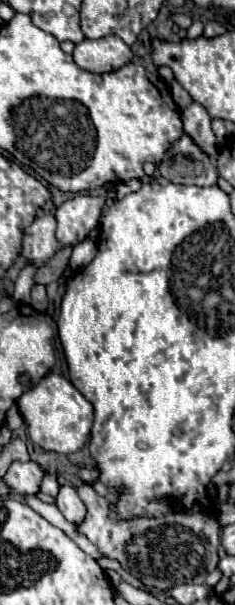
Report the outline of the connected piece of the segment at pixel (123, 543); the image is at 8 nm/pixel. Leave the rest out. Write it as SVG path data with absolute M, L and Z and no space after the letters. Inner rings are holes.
M91 485L77 489L87 507L87 515L77 523L77 531L85 535L99 551L99 555L119 561L119 565L137 577L143 585L169 589L183 583L205 583L205 577L217 567L219 549L219 521L213 513L171 513L167 517L137 517L131 521L109 519L109 499L99 497Z

